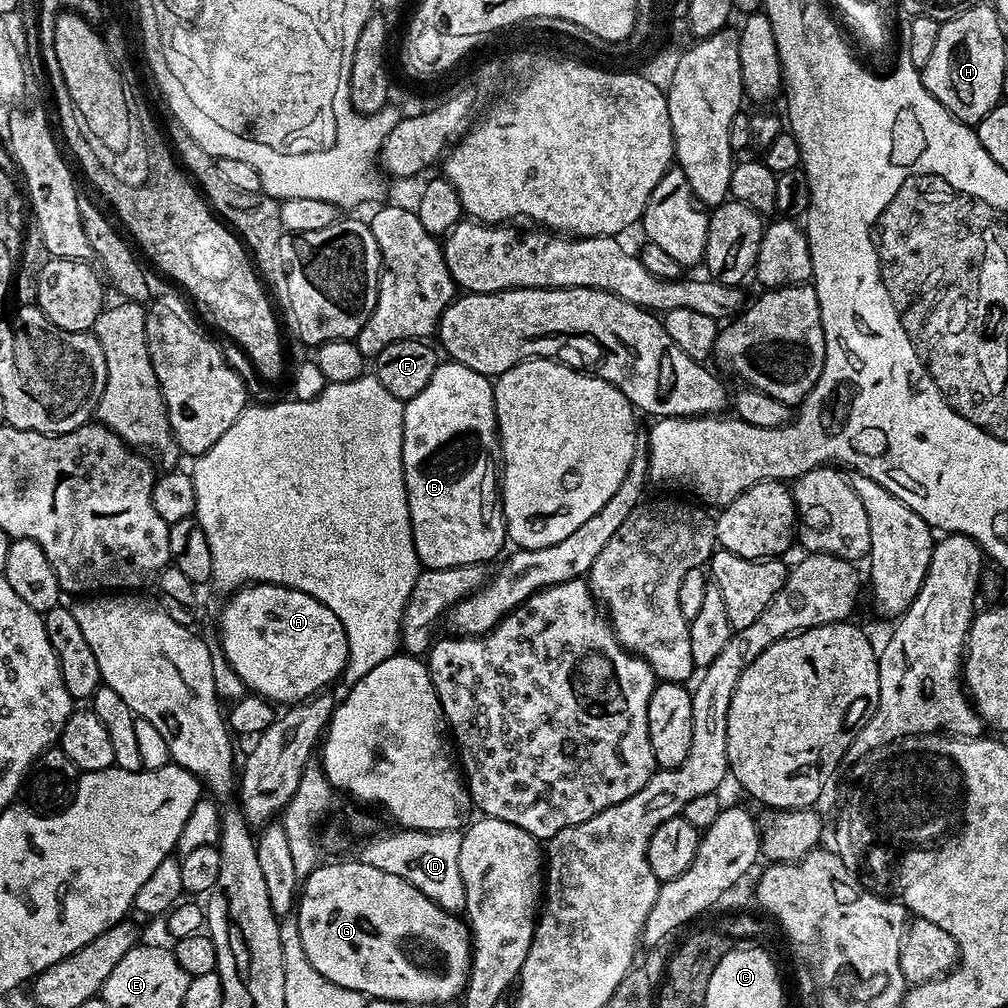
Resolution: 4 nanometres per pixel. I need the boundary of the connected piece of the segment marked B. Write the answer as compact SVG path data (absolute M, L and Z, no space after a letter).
M455 362L437 363L430 382L404 404L402 466L414 550L424 568L487 565L506 545L504 505L498 491L500 434L496 426L493 381Z

